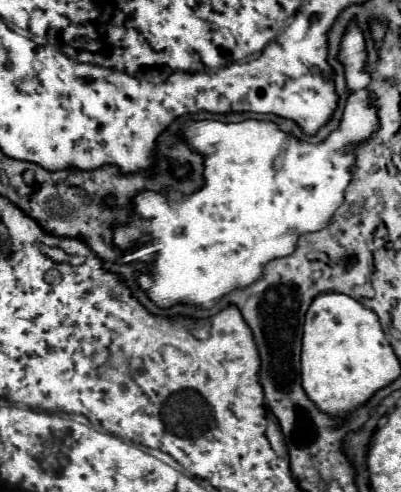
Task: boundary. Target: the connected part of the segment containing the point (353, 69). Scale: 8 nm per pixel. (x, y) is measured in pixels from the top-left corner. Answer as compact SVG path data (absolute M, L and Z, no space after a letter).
M355 21L349 23L341 39L337 59L345 67L349 97L339 127L317 145L287 135L271 121L247 119L241 123L223 123L189 119L185 125L181 125L179 135L185 145L203 157L203 187L181 201L171 201L165 191L141 191L129 201L129 223L117 223L111 227L113 245L121 251L117 263L145 265L145 271L137 271L137 283L157 307L169 309L177 303L185 303L199 309L211 309L233 289L261 279L263 267L269 261L291 255L301 235L321 231L325 225L329 225L335 209L343 203L343 193L353 177L353 145L369 141L379 129L377 107L367 91L371 83L371 75L365 71L367 43Z

